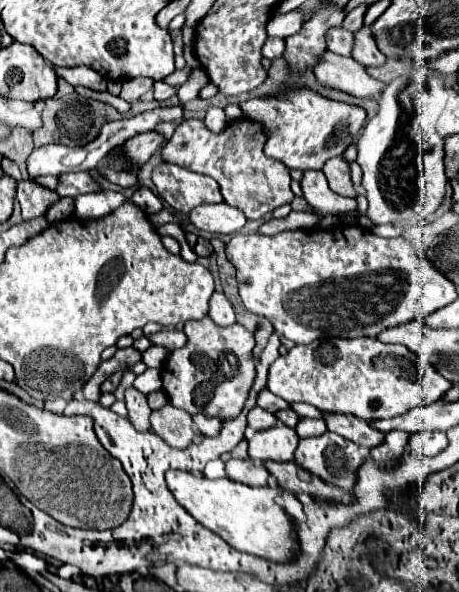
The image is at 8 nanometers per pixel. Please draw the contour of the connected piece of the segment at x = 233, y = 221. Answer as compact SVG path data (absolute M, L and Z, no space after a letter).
M225 202L219 204L202 204L188 214L190 222L200 230L214 234L232 234L242 230L246 224L244 213Z

